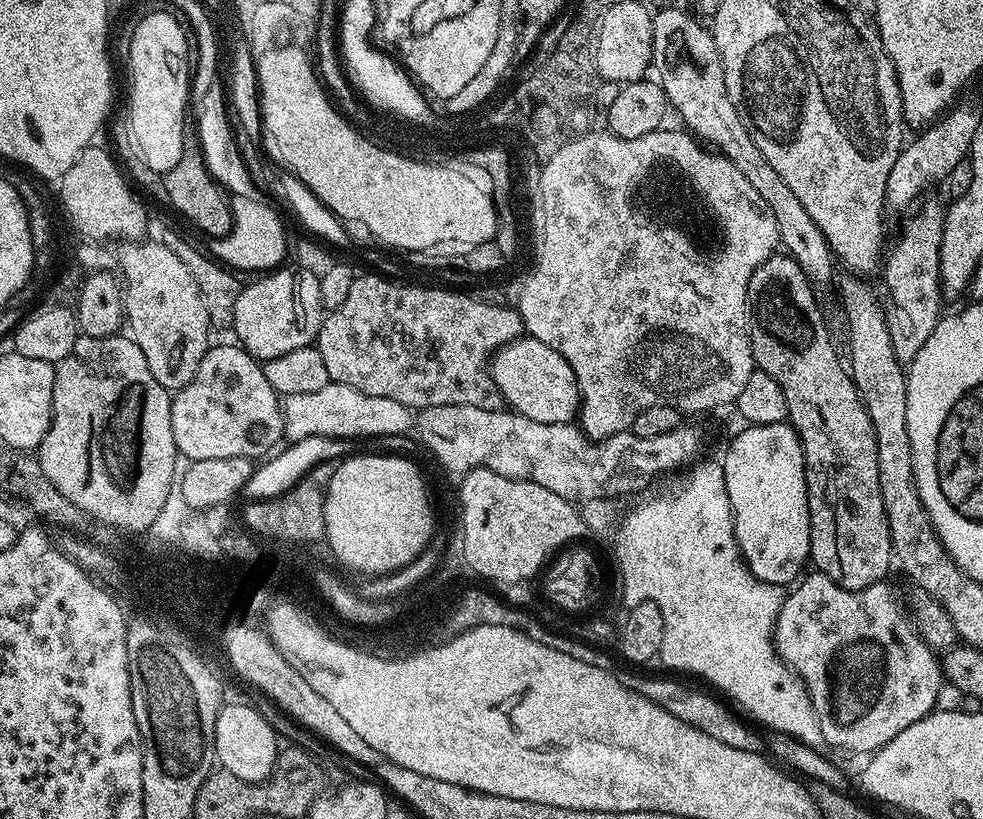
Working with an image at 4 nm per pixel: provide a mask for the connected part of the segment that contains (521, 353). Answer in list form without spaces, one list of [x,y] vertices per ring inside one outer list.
[[[530,335],[513,340],[493,355],[491,366],[492,377],[500,390],[503,403],[511,411],[543,424],[571,424],[577,419],[580,410],[580,391],[574,378],[574,370],[570,370],[570,362],[566,362],[566,358],[558,354],[558,350],[546,346],[546,342],[538,342]]]

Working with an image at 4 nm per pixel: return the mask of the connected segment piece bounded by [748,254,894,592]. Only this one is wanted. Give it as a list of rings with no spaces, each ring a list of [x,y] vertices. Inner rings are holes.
[[[773,254],[769,260],[762,262],[758,270],[750,278],[748,287],[748,302],[750,305],[750,319],[752,321],[752,363],[759,371],[770,374],[778,386],[782,386],[782,394],[786,394],[786,410],[788,411],[787,423],[800,436],[800,445],[804,451],[804,473],[806,474],[806,490],[808,491],[808,513],[810,514],[810,560],[815,571],[826,574],[838,586],[842,586],[851,592],[862,590],[871,584],[881,583],[888,572],[888,567],[893,567],[894,553],[892,550],[892,539],[890,538],[890,526],[886,518],[886,510],[880,493],[878,482],[878,446],[874,438],[874,426],[870,422],[870,414],[866,406],[860,401],[860,391],[852,383],[849,369],[840,361],[836,348],[832,345],[832,336],[828,333],[828,324],[816,305],[814,285],[808,281],[808,275],[798,266],[794,257],[787,254]]]

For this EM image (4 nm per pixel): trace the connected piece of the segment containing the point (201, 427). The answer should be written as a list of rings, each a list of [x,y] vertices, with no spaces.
[[[231,343],[232,344],[220,344],[217,348],[216,345],[209,347],[201,360],[201,364],[197,368],[197,372],[193,376],[193,380],[172,396],[170,424],[174,426],[176,451],[183,459],[185,456],[185,461],[205,460],[206,458],[246,458],[247,460],[252,460],[253,458],[257,458],[256,456],[260,456],[258,458],[264,458],[276,448],[274,447],[276,443],[281,443],[281,441],[284,440],[284,410],[281,397],[270,386],[270,382],[266,382],[266,374],[264,373],[261,361],[257,360],[255,356],[251,356],[245,348],[241,348],[239,343]]]

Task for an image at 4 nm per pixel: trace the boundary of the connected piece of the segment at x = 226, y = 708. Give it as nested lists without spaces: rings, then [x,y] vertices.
[[[240,702],[221,705],[218,722],[215,723],[215,757],[225,771],[234,774],[234,778],[242,778],[251,784],[267,780],[279,759],[280,746],[276,741],[277,733],[255,705]]]

